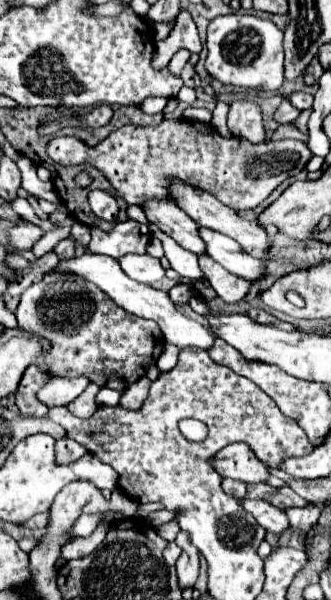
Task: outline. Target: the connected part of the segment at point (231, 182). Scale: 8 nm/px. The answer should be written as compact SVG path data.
M166 118L158 126L126 124L118 130L114 130L106 140L102 140L94 148L86 148L86 144L82 140L78 140L76 136L52 138L48 142L48 156L56 164L62 164L62 166L82 164L82 162L94 164L102 174L108 176L108 180L112 182L118 196L122 200L126 200L128 204L142 206L144 202L148 202L152 198L172 200L170 198L170 184L174 180L180 180L188 186L194 186L198 190L204 190L204 192L216 196L222 204L230 206L236 212L250 210L250 208L256 208L258 204L262 204L276 186L280 186L286 178L296 176L306 166L306 162L312 158L310 150L306 148L306 144L302 140L278 140L278 142L268 140L268 142L254 144L254 142L240 138L240 136L224 138L224 136L218 134L218 130L214 126L204 124L204 122L166 120Z

